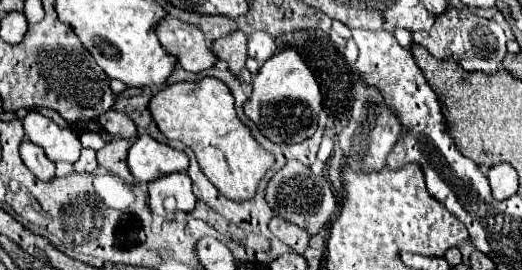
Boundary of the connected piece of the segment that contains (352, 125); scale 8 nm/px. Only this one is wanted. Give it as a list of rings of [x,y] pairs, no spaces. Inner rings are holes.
[[[355,83],[355,97],[351,103],[349,125],[339,133],[339,143],[345,153],[345,163],[353,171],[381,171],[385,167],[387,153],[393,149],[401,133],[397,117],[389,113],[377,89],[369,89],[363,83]]]

